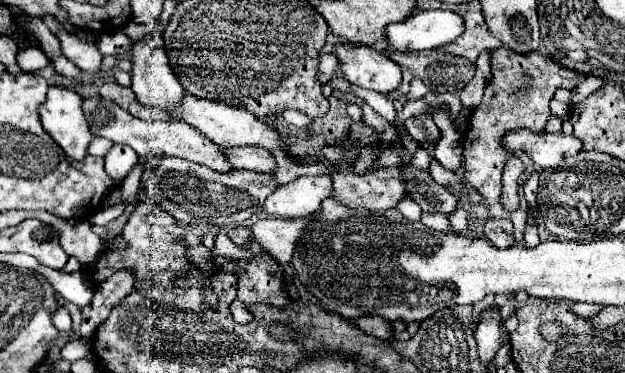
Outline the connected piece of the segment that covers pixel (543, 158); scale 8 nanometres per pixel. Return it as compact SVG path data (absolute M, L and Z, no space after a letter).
M521 129L505 137L505 147L513 153L523 149L523 153L535 161L537 169L547 169L547 167L557 167L567 157L577 155L583 149L583 141L573 135L563 135L563 133L535 135Z

